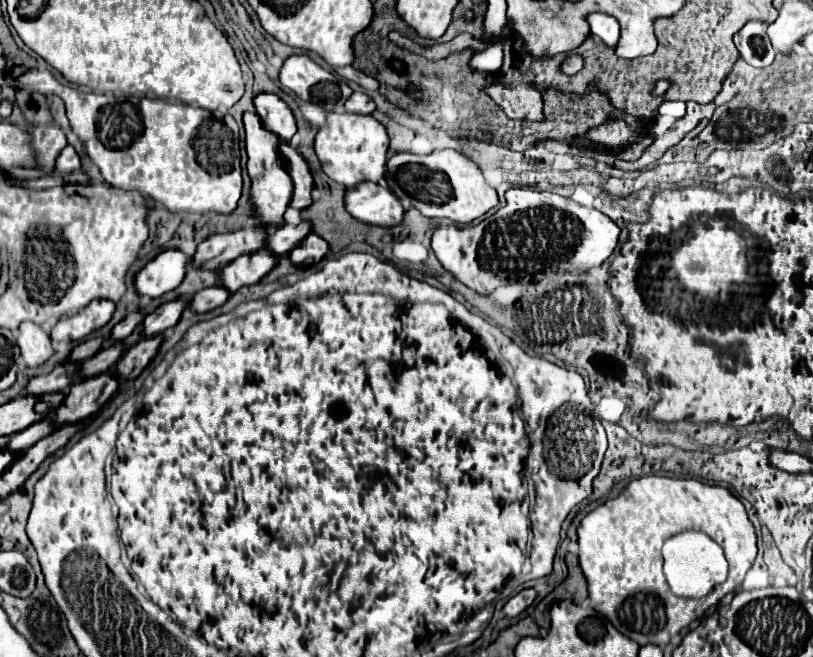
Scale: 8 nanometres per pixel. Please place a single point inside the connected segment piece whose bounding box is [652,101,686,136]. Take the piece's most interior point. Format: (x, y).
(669, 111)

